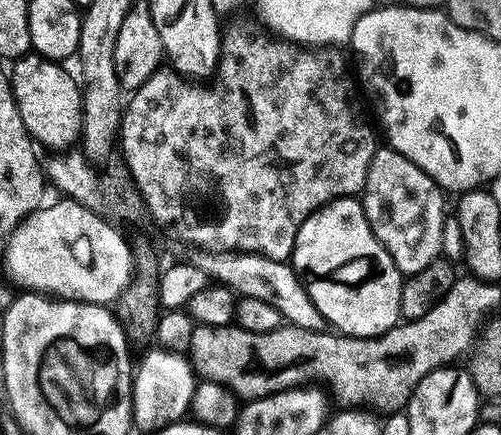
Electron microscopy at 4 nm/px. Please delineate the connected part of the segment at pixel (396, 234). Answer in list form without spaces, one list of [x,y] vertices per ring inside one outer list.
[[[382,146],[375,152],[368,166],[366,184],[360,193],[362,209],[368,218],[368,226],[372,226],[372,234],[376,234],[384,250],[388,250],[392,262],[396,262],[403,277],[416,274],[442,256],[440,234],[448,215],[445,198],[447,199],[443,189],[439,188],[432,178],[428,178],[428,174],[424,174],[420,166],[416,166],[416,162],[408,162],[408,158],[404,158],[404,154],[400,154],[395,148]]]

